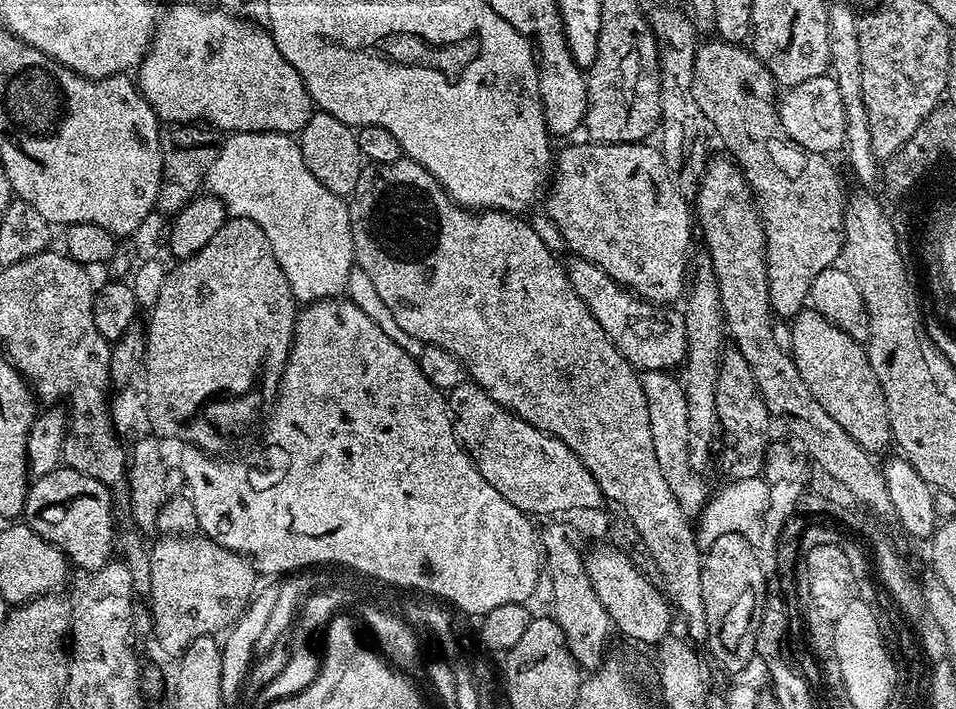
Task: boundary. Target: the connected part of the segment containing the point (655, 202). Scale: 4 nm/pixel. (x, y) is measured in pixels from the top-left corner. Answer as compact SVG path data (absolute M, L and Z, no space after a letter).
M648 142L583 143L572 144L555 153L554 179L550 184L552 193L544 204L549 218L556 223L569 250L579 259L598 266L642 300L651 300L653 304L661 306L675 305L675 300L679 301L686 292L690 253L693 251L694 214L689 201L688 204L684 201L687 200L685 193L680 191L659 147L652 145L651 148Z

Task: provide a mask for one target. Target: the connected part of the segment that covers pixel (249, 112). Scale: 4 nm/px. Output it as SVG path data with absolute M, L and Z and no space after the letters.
M176 4L168 13L159 17L156 25L156 35L152 38L152 45L148 48L148 53L144 55L143 60L138 65L138 87L140 93L146 98L146 102L156 112L157 120L165 125L195 125L199 122L204 126L211 126L213 129L219 130L224 134L233 134L237 132L283 132L287 134L298 134L306 126L306 122L310 122L314 111L314 105L310 94L306 90L306 86L302 82L302 78L298 74L298 70L294 70L294 66L290 66L290 62L286 62L286 58L282 58L282 50L278 50L278 46L274 46L274 38L267 27L251 24L248 20L240 20L239 15L222 12L215 6L209 8L199 8L196 4Z

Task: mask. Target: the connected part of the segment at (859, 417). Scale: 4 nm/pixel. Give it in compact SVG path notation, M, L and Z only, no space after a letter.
M811 306L801 308L799 314L791 317L790 325L792 361L798 366L798 374L802 374L802 382L806 382L810 394L826 406L826 414L866 451L879 454L887 450L888 444L890 448L893 438L886 398L878 374L874 374L874 366L870 366L865 345L838 330L834 322L822 318Z

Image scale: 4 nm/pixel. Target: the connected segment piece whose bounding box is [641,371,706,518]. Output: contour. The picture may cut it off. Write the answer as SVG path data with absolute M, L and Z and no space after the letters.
M650 371L641 375L643 393L646 394L646 406L649 407L650 434L653 439L654 456L658 461L658 468L670 487L670 492L678 500L682 512L689 518L701 515L706 503L704 496L703 475L696 471L690 462L688 438L689 421L686 411L686 396L683 383L672 377L667 371Z

